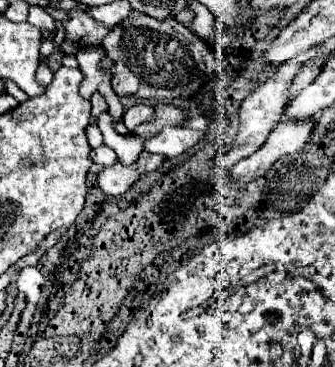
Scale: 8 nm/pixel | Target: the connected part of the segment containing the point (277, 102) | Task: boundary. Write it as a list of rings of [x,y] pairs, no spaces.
[[[293,57],[293,59],[285,61],[283,65],[279,65],[273,71],[273,75],[267,81],[263,81],[255,91],[249,93],[249,97],[243,101],[243,105],[239,109],[239,135],[237,135],[233,147],[229,149],[229,153],[227,155],[219,155],[215,159],[215,163],[221,163],[223,167],[231,169],[237,161],[241,161],[243,157],[253,155],[267,141],[267,135],[271,133],[271,129],[283,119],[283,111],[287,109],[287,103],[291,101],[291,97],[289,97],[291,81],[297,75],[297,71],[303,65],[303,61],[305,61],[305,57]]]

